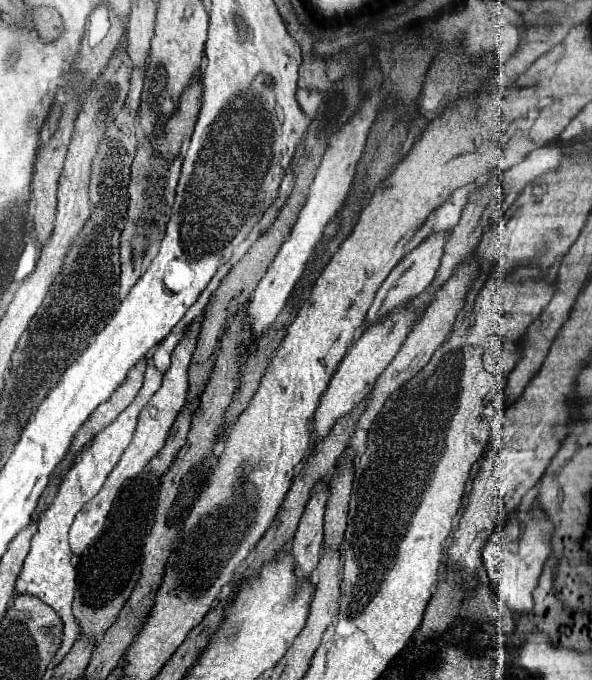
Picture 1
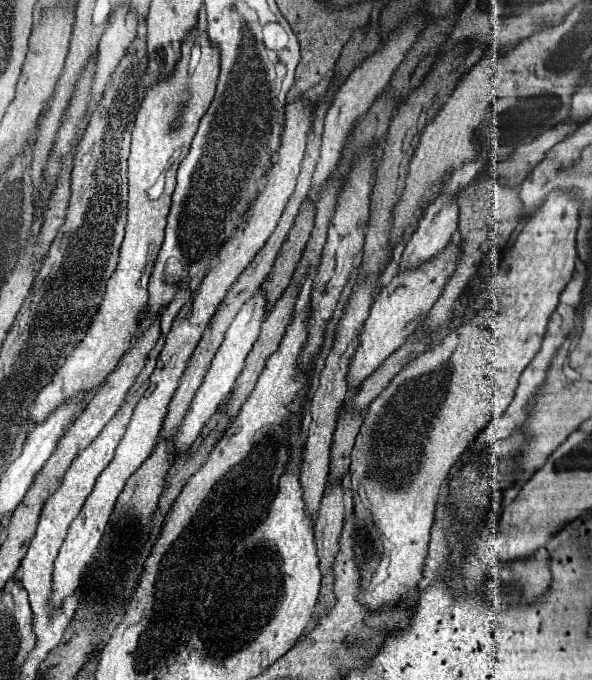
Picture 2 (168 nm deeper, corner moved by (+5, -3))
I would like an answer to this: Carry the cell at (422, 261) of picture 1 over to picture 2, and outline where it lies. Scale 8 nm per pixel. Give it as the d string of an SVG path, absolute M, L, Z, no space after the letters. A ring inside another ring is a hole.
M439 195L423 213L417 231L405 245L399 271L417 269L419 265L437 257L449 243L457 229L459 209L451 197Z

